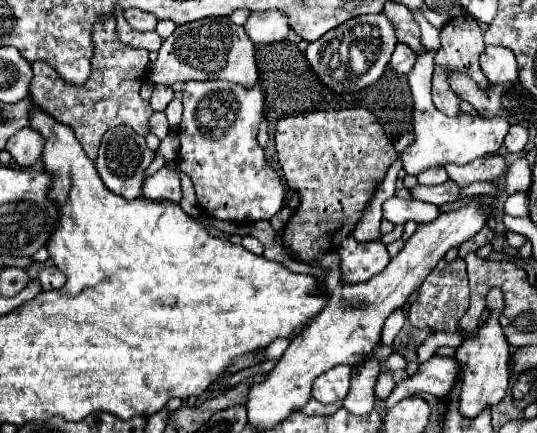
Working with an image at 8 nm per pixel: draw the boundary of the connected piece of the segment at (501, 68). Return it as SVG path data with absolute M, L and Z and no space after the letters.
M486 46L480 56L482 72L492 84L504 84L514 82L518 78L516 58L510 54L508 48L502 46Z

